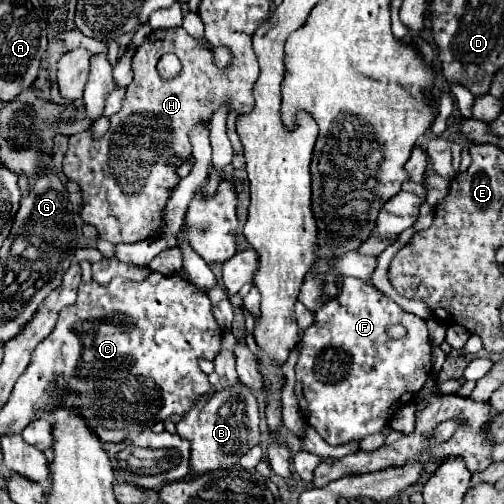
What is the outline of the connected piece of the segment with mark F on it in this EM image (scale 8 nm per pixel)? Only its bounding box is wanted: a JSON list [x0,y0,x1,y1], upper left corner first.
[294,277,432,445]

